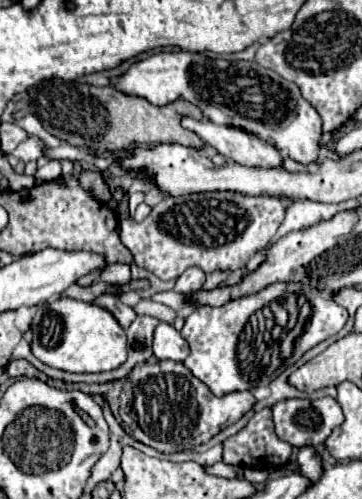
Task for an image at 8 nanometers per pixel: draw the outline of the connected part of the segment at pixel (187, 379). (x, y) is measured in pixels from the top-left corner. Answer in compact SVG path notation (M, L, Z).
M155 358L151 360L151 364L139 364L139 368L135 368L135 372L127 376L127 380L119 380L105 386L65 384L65 390L105 394L123 430L135 440L159 452L179 452L189 448L191 444L209 442L215 434L235 424L257 402L251 392L231 392L227 396L217 398L199 378L195 378L183 366L183 362Z

